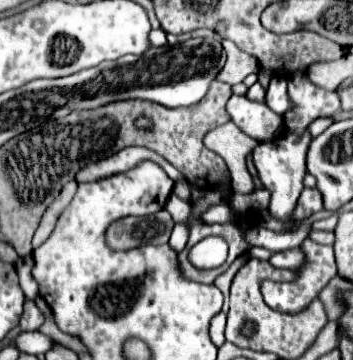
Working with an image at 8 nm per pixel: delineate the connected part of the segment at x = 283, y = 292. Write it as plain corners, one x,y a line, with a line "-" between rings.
310,238
304,240
304,266
296,270
296,280
292,282
266,282
262,286
264,302
278,312
284,314
298,314
310,306
310,302
320,294
320,290
336,276
336,262
332,246
314,244

